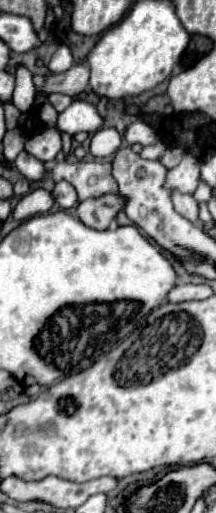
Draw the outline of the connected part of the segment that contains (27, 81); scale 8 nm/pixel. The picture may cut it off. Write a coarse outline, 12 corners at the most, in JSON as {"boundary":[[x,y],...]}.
{"boundary":[[19,69],[17,109],[27,113],[35,101],[33,75]]}

